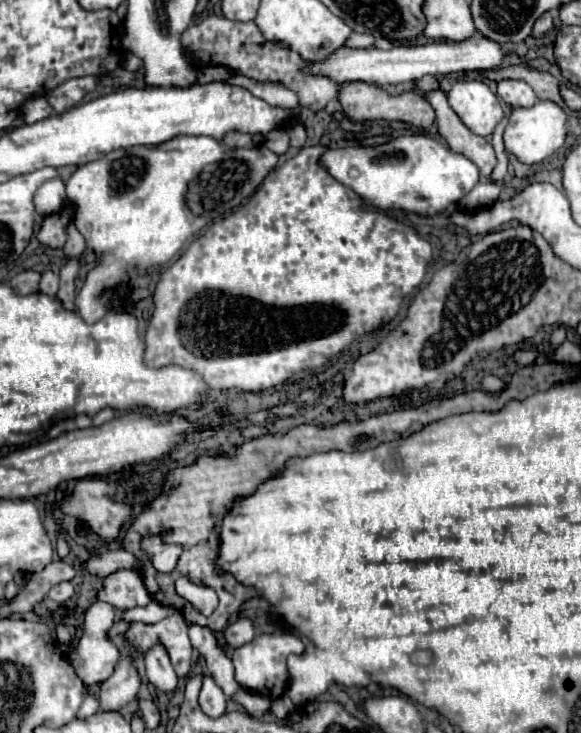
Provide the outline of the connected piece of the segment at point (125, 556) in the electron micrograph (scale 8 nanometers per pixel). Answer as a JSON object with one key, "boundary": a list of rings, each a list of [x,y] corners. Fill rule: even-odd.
{"boundary":[[[122,548],[108,550],[108,552],[102,552],[102,554],[92,554],[88,558],[88,562],[84,564],[84,568],[96,578],[106,578],[116,570],[134,568],[134,566],[136,566],[136,558]]]}

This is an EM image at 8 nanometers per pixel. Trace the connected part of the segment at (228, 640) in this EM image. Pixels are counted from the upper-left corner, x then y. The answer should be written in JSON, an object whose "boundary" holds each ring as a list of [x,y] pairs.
{"boundary":[[[238,618],[232,624],[224,628],[224,646],[226,648],[238,648],[254,638],[252,622],[246,618]]]}

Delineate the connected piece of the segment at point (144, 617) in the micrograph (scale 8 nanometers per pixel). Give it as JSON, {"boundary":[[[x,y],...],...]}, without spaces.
{"boundary":[[[152,602],[152,604],[148,604],[148,608],[132,608],[132,610],[126,610],[122,614],[122,620],[124,622],[136,622],[136,620],[140,620],[140,622],[154,624],[154,622],[160,622],[164,616],[168,616],[172,612],[176,612],[176,610]]]}

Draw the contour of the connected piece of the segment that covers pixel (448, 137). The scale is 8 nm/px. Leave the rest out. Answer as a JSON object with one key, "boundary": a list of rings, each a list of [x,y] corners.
{"boundary":[[[442,90],[428,92],[426,100],[436,112],[438,132],[446,140],[446,144],[454,152],[460,152],[460,154],[468,156],[480,168],[480,174],[484,178],[488,178],[492,174],[492,170],[494,170],[494,164],[496,164],[496,156],[494,156],[494,150],[492,150],[492,144],[486,142],[482,136],[472,134],[462,124],[458,114],[450,108],[448,98],[446,98],[446,94]]]}

